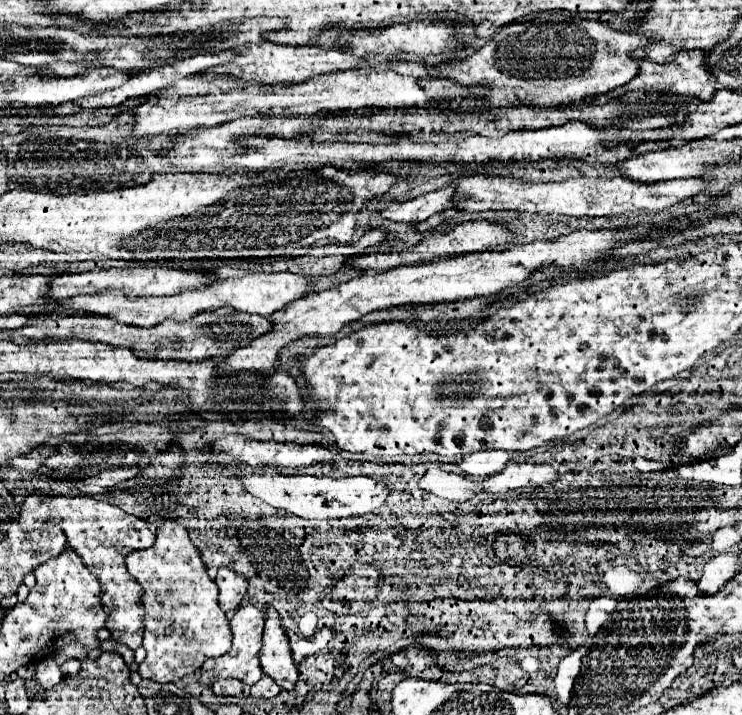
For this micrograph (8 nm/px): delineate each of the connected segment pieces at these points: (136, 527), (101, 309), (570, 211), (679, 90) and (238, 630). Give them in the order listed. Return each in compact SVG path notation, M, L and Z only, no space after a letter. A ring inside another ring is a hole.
M31 495L21 505L21 529L23 531L35 531L45 521L51 521L59 525L67 537L69 549L73 549L87 569L99 579L101 583L101 605L107 611L105 629L109 629L111 639L127 645L129 649L141 647L143 631L145 631L145 611L141 603L141 585L135 581L135 577L129 575L125 567L125 557L129 551L135 549L147 549L155 543L155 529L139 519L133 517L119 507L95 501L91 497L43 497L43 495Z
M249 273L245 277L233 277L233 279L219 279L203 289L189 289L175 293L171 297L137 297L129 299L123 295L123 291L109 289L95 295L75 295L71 299L59 301L65 305L65 309L77 313L89 313L89 315L103 315L113 317L117 323L133 325L133 327L155 327L163 323L165 319L189 319L199 315L201 311L215 311L217 307L233 307L241 313L257 313L263 317L273 315L275 311L283 309L287 303L303 297L307 291L309 279L293 273Z
M471 175L459 177L455 181L455 195L453 207L465 213L473 211L527 211L527 213L559 213L559 215L573 215L573 217L595 217L595 215L619 215L619 213L633 213L633 211L663 211L671 205L695 197L707 189L707 179L683 179L675 183L631 183L623 177L575 177L565 181L551 181L551 183L529 183L511 177L487 177L487 175Z
M683 51L683 53L675 55L675 61L663 63L663 65L653 63L649 59L643 59L641 61L641 71L639 71L639 75L631 83L627 83L625 87L619 87L619 89L615 89L615 91L611 91L607 95L599 95L591 103L579 103L575 107L583 109L583 107L589 107L589 105L605 105L605 103L609 103L609 101L613 101L613 99L617 99L623 93L633 91L633 89L657 89L657 91L673 89L677 97L685 97L685 99L695 97L695 99L701 99L701 101L709 101L715 95L715 91L719 89L719 85L717 85L717 79L713 77L713 73L709 71L709 65L705 63L703 51Z
M253 605L239 607L233 613L233 619L231 619L233 647L227 655L205 661L205 665L201 667L201 683L203 685L213 685L219 679L239 679L247 685L253 685L263 677L263 671L261 671L261 665L259 665L259 651L261 651L261 639L263 639L263 621L265 621L263 611L259 611Z

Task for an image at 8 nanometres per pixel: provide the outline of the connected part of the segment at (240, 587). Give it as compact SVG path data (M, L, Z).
M223 567L223 569L217 571L215 583L219 587L219 605L221 605L221 609L225 613L235 611L241 605L243 595L247 591L247 579L243 579L235 571Z

